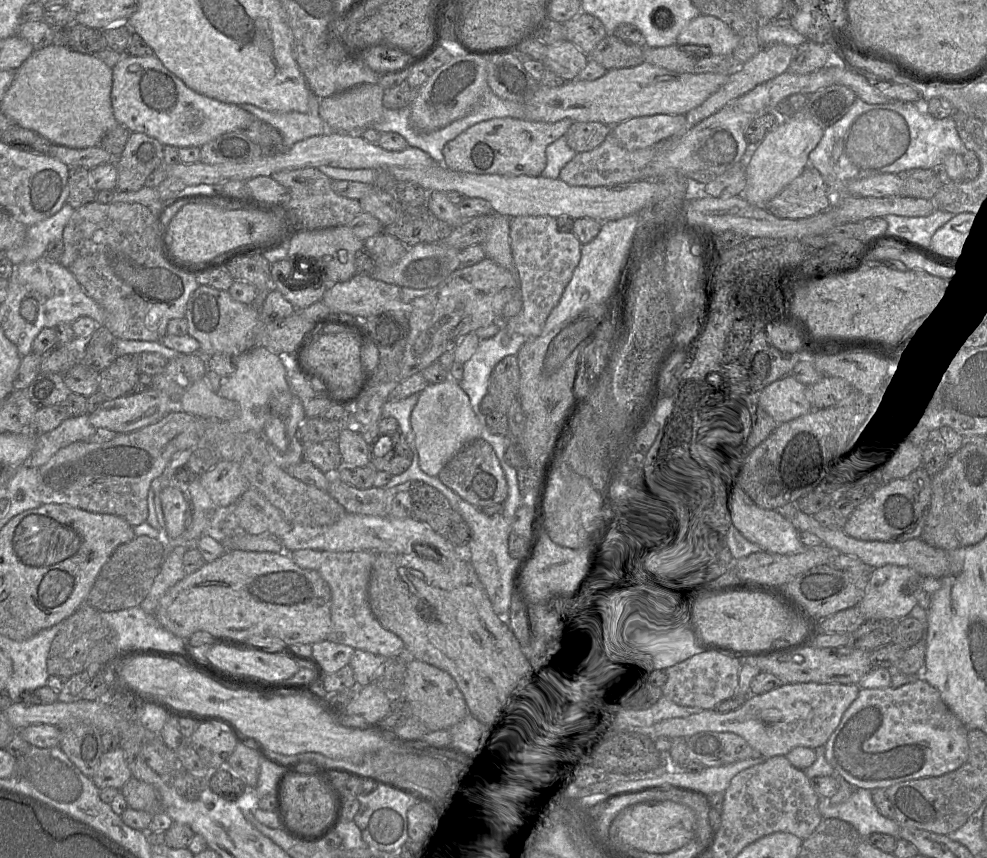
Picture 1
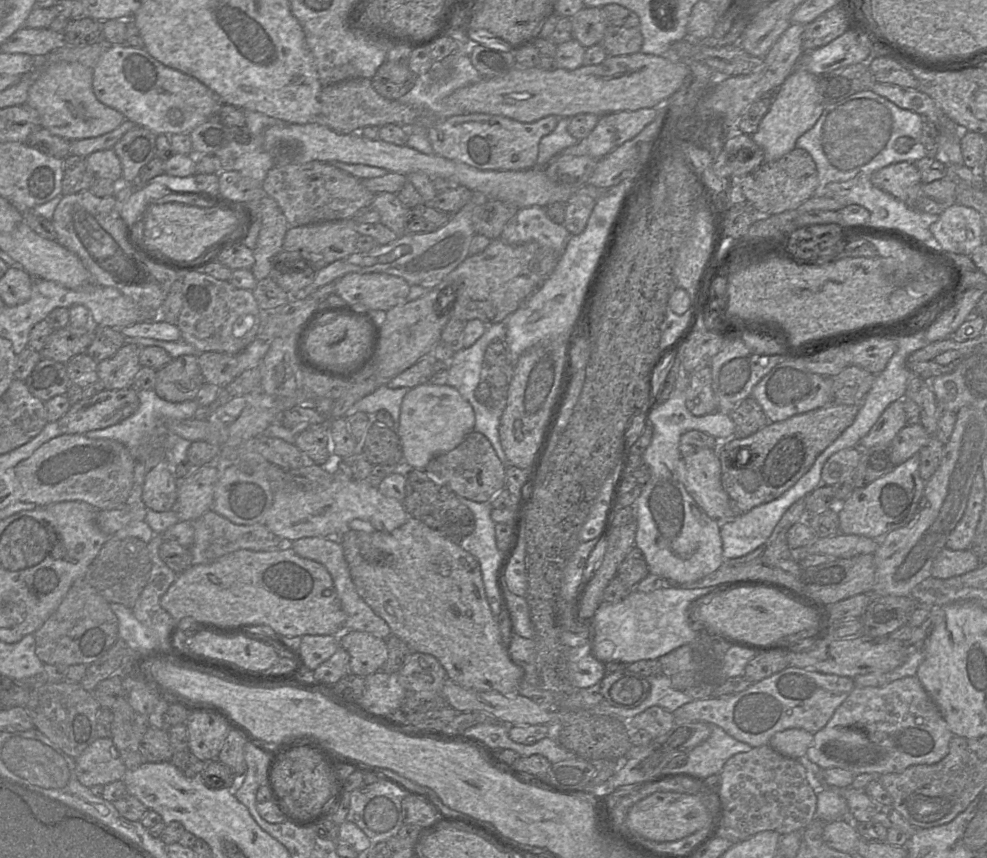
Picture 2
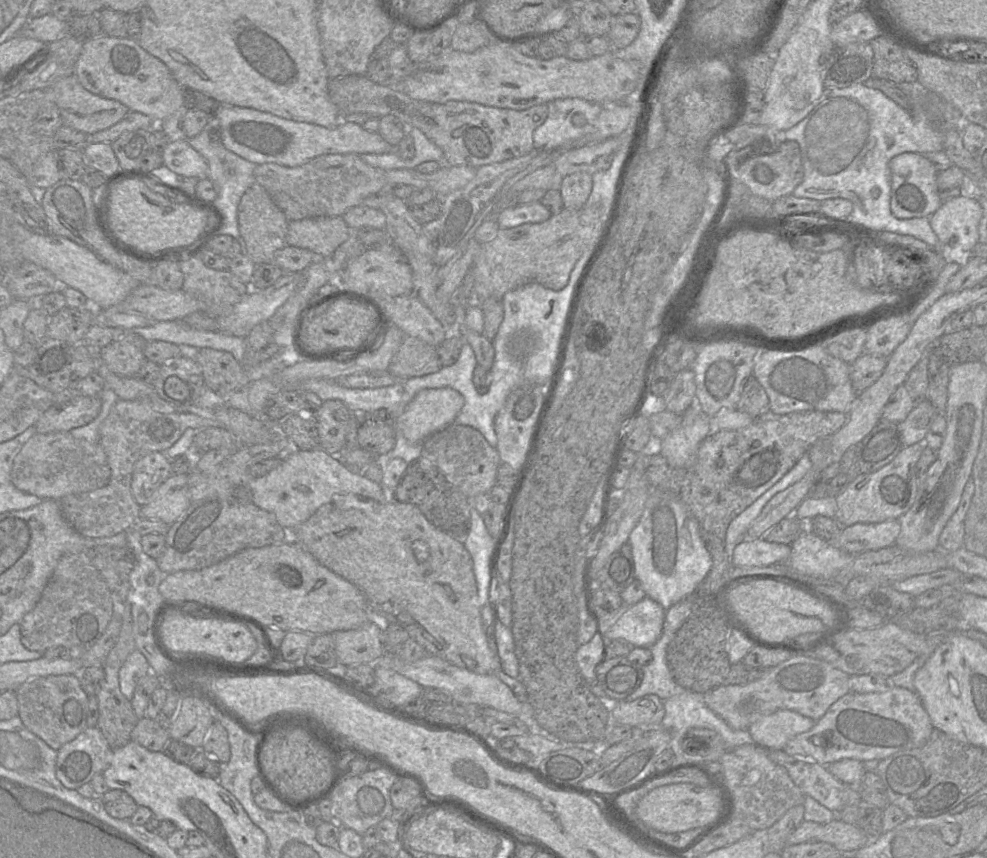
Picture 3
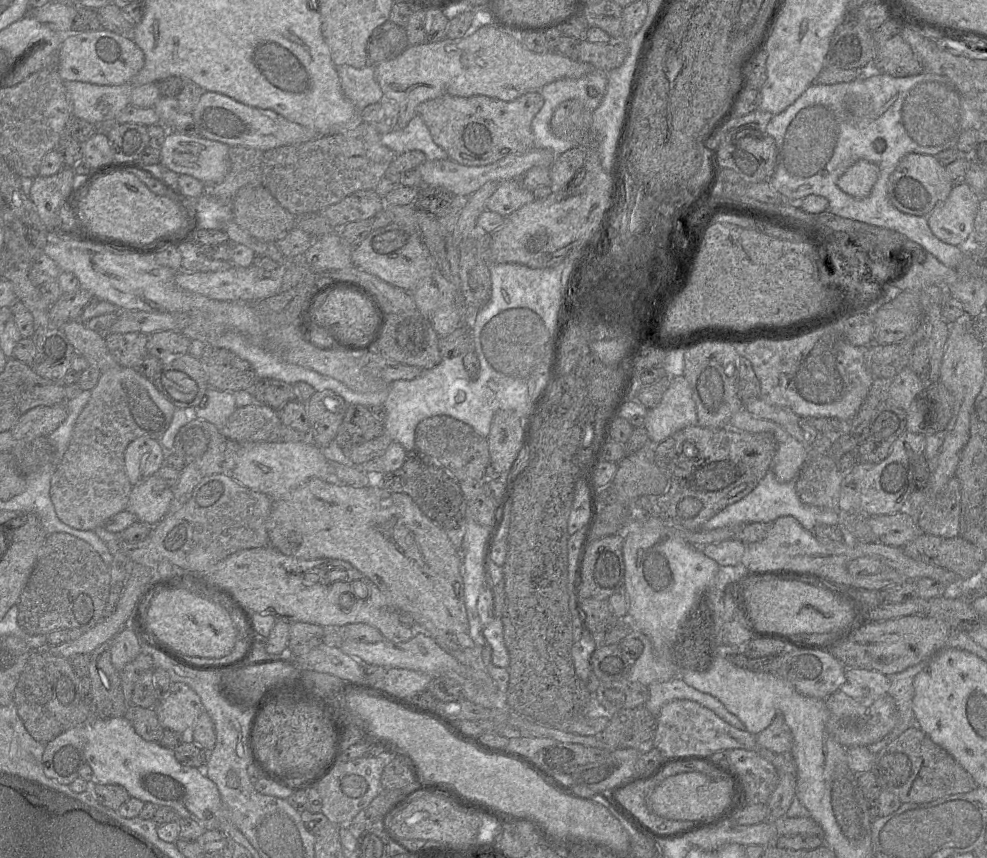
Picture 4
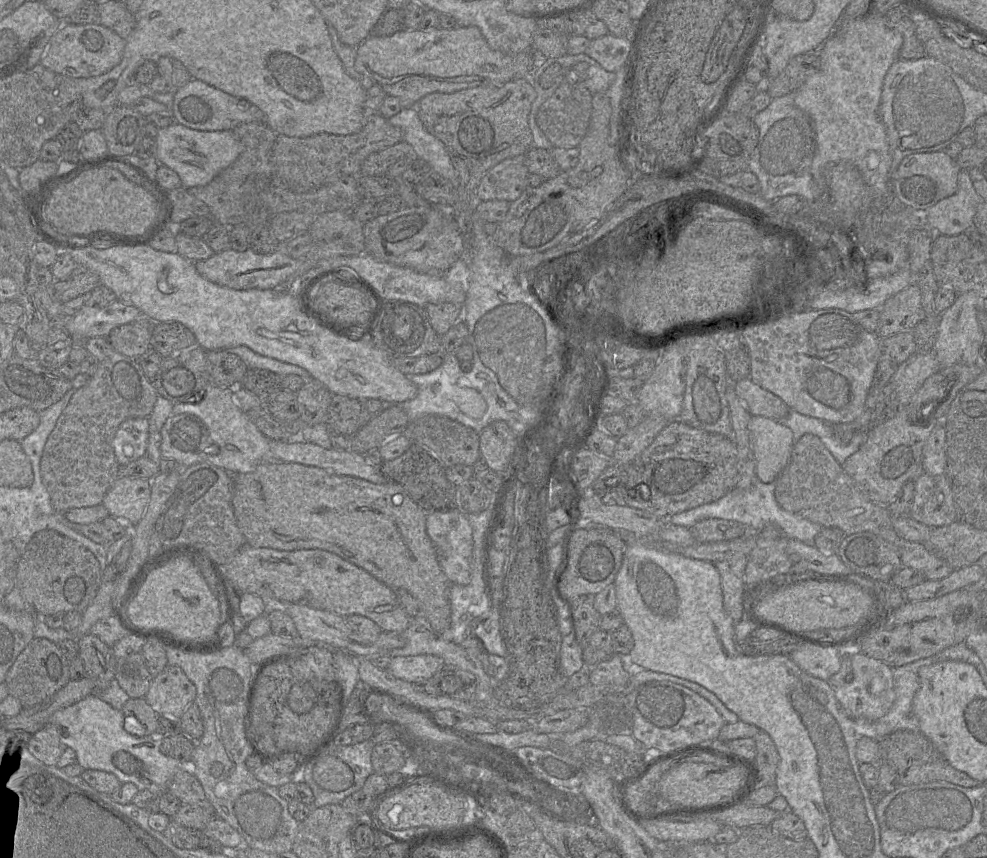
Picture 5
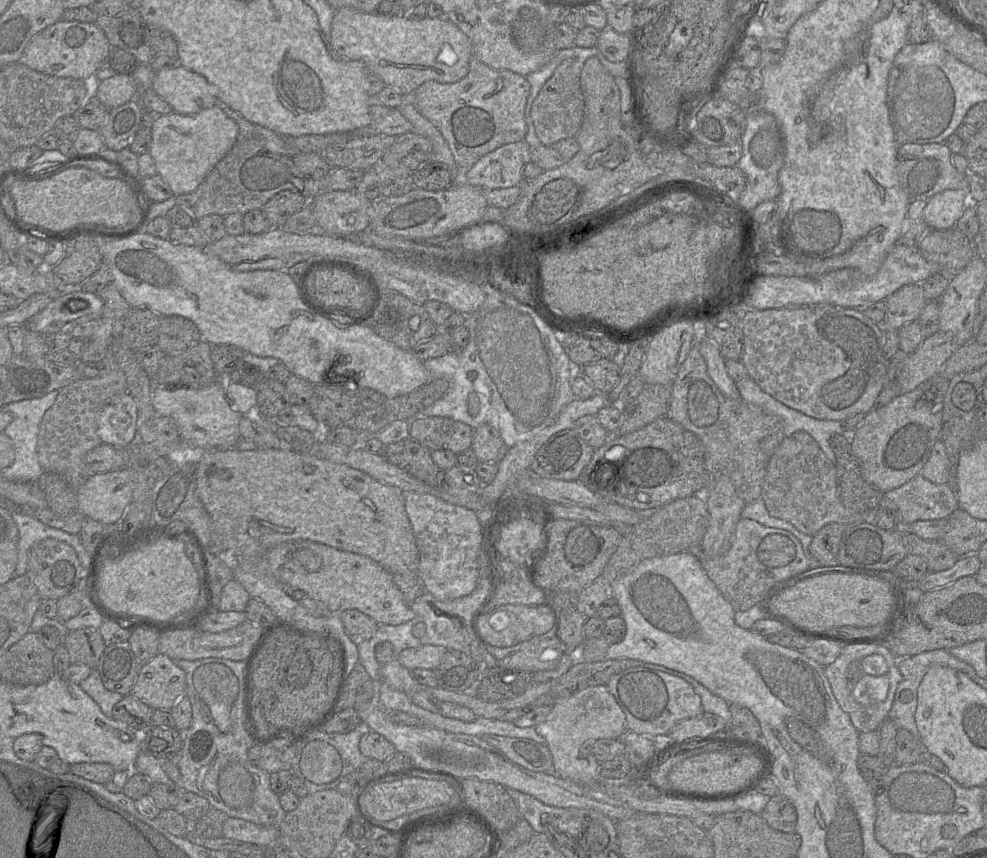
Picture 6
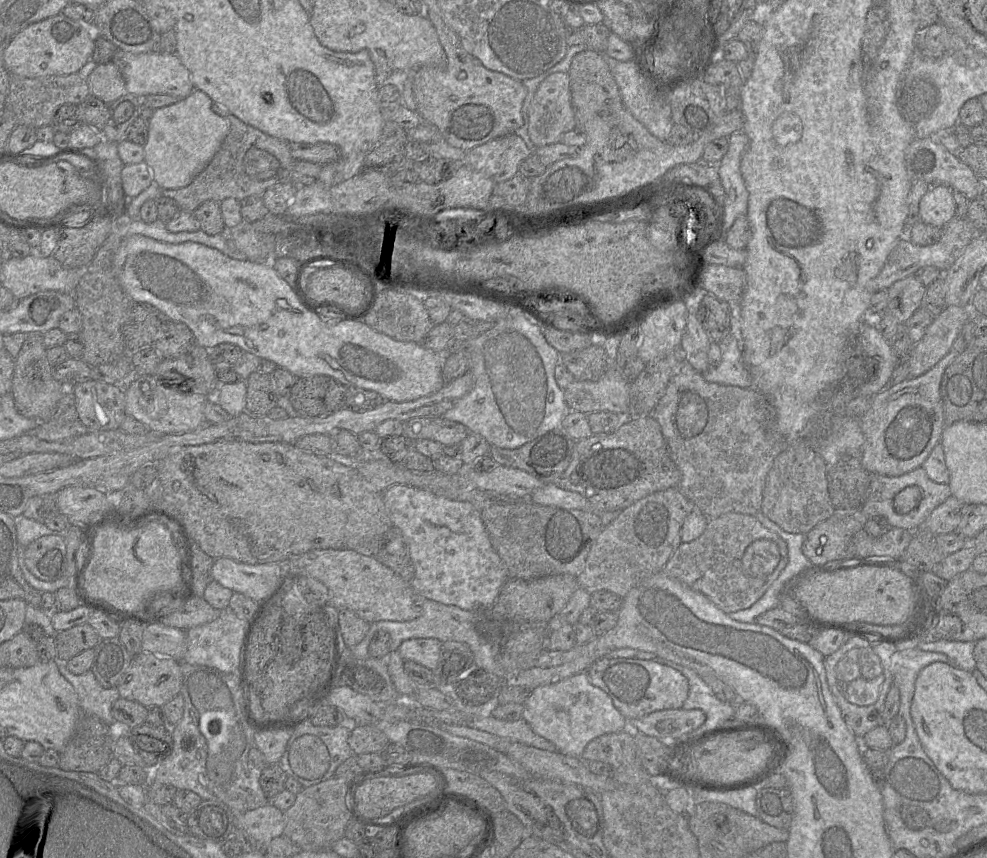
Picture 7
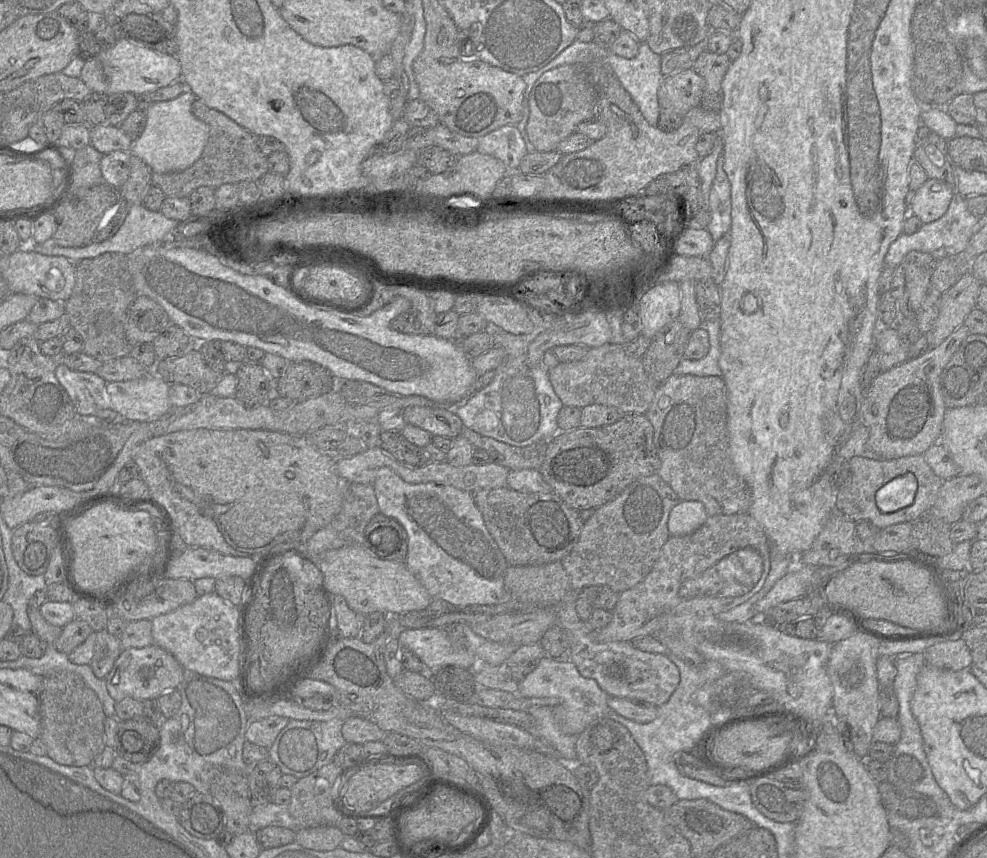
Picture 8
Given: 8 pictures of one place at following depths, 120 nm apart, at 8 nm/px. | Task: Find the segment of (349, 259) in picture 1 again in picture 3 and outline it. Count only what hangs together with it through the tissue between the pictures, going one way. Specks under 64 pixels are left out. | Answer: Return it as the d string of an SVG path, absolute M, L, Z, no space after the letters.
M342 216L311 217L290 221L286 245L308 249L329 258L351 235Z

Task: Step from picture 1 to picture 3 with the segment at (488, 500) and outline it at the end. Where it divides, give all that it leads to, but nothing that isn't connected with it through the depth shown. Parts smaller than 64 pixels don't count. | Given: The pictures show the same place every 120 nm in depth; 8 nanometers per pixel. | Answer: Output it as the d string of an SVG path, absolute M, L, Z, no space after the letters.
M453 422L443 430L430 435L421 443L421 458L436 466L446 479L468 498L489 493L491 488L497 484L496 475L501 464L499 454L484 436L472 427Z

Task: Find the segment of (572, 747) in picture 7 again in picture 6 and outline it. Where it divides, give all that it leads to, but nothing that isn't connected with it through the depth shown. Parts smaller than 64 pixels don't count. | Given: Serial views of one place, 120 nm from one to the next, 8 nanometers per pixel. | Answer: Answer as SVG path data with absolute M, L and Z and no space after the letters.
M603 685L585 688L555 702L546 720L534 728L546 740L555 774L583 785L597 785L602 780L600 763L592 754L591 745L601 739L619 739L628 730L622 708Z

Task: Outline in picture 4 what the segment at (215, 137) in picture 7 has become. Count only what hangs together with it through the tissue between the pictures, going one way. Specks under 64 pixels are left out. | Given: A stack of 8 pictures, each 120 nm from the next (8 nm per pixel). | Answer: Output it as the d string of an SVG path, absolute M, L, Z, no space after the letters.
M169 131L160 149L161 164L178 175L189 175L204 185L214 185L222 181L230 169L229 146L206 139L198 134Z

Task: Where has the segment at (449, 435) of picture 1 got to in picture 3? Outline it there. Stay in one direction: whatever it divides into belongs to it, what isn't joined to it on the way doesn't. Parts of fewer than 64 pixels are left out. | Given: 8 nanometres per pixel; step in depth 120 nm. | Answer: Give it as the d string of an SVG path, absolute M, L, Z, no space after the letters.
M452 388L423 389L398 418L398 429L409 443L421 444L430 435L452 424L463 405L463 396Z

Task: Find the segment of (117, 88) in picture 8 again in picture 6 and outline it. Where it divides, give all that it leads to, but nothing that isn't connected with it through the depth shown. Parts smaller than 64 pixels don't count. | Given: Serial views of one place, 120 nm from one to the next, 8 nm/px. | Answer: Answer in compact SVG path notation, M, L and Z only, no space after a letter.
M179 64L166 66L156 72L151 85L172 110L191 115L219 105L217 90L201 75Z

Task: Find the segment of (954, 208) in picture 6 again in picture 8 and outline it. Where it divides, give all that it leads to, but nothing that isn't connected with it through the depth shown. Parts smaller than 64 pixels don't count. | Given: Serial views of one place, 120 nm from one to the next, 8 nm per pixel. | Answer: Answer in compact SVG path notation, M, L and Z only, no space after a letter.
M928 178L914 193L912 212L923 224L941 218L947 211L954 190L944 181Z

